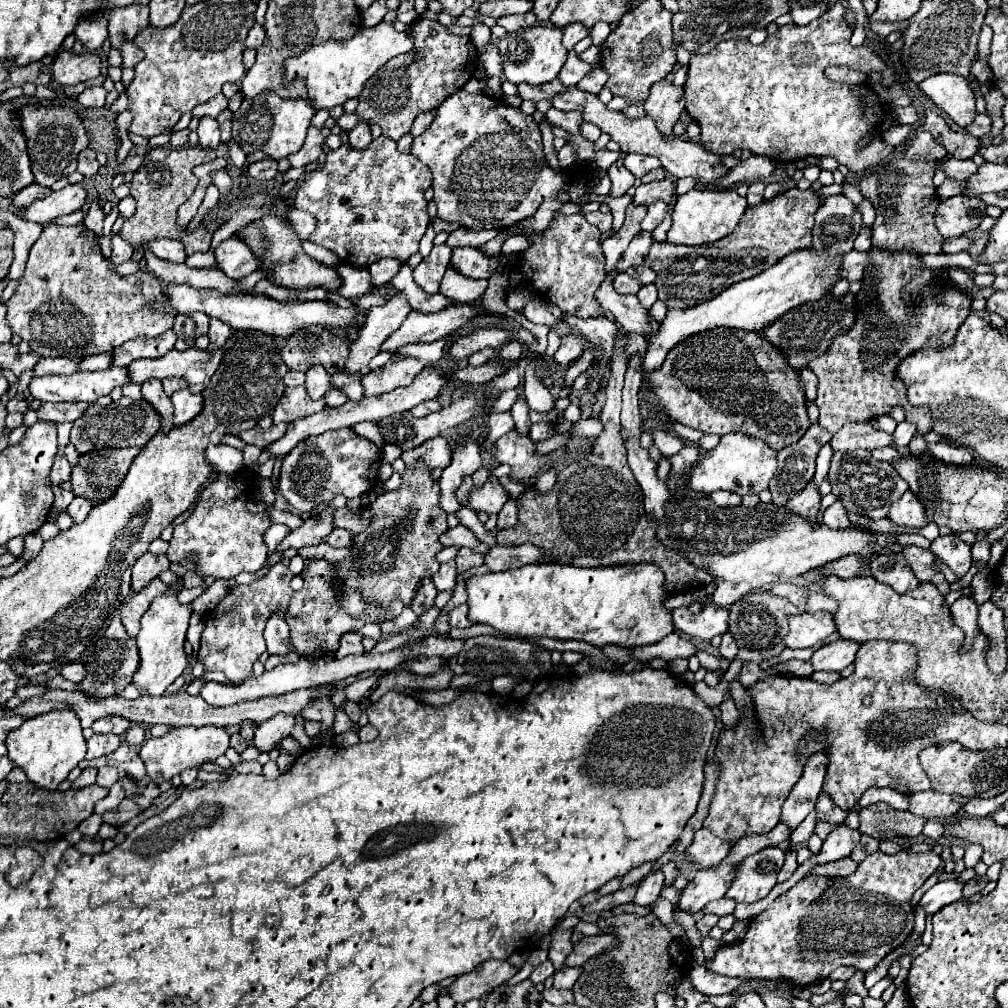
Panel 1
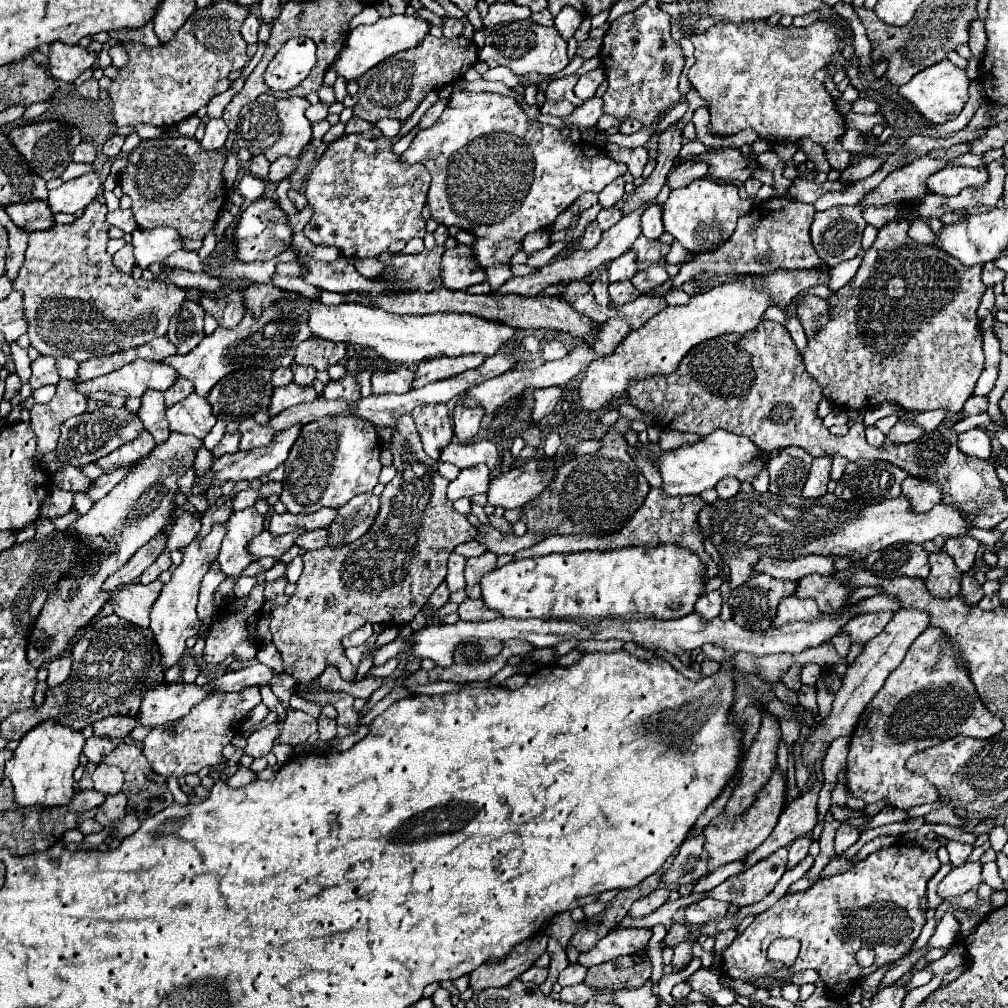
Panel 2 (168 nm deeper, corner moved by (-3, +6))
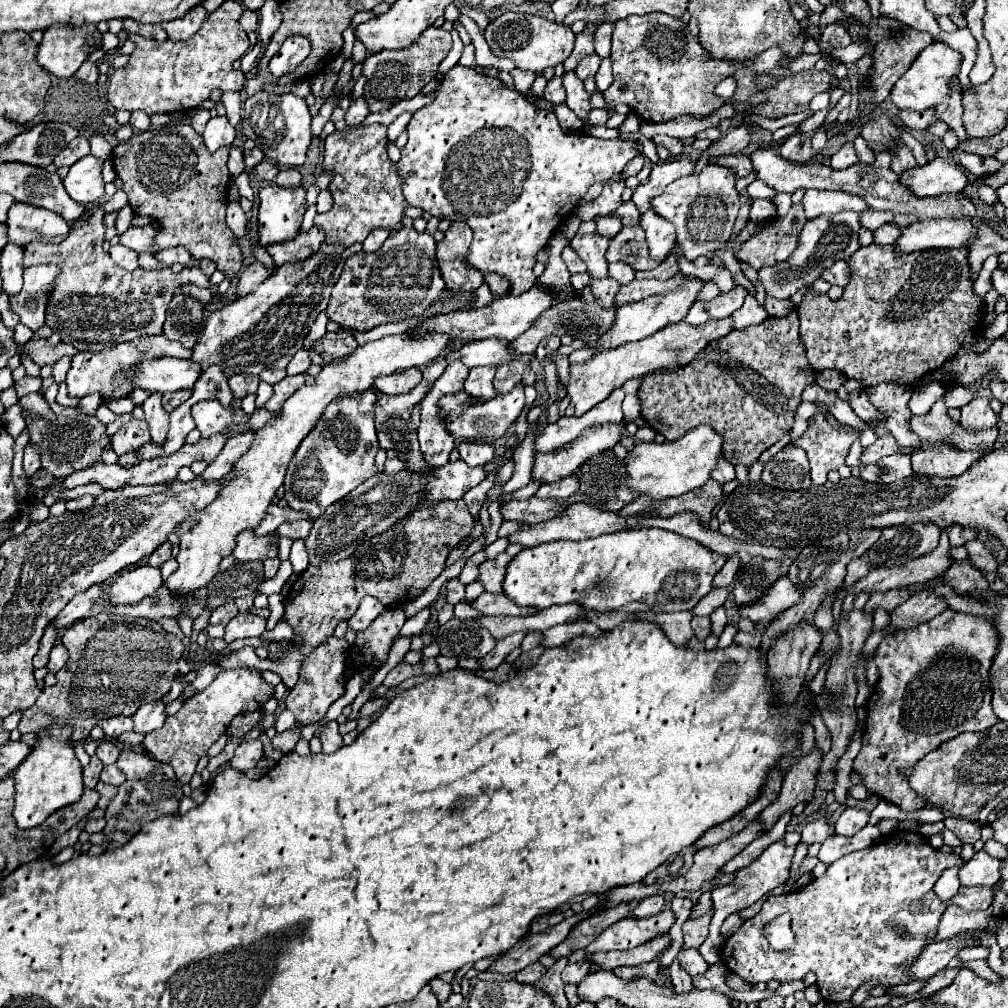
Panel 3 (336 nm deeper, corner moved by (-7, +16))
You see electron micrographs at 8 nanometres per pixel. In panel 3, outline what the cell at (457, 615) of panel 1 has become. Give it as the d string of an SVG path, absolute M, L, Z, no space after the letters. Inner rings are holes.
M484 592L478 596L472 606L480 610L484 616L530 616L536 612L536 608L522 608L514 600L510 600L504 594L490 594Z

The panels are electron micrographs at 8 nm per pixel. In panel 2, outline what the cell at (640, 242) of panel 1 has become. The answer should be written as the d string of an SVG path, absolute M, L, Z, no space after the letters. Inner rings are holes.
M628 250L626 254L622 254L620 258L616 258L614 262L610 262L608 272L610 272L610 282L618 282L620 278L632 278L636 272L636 252Z

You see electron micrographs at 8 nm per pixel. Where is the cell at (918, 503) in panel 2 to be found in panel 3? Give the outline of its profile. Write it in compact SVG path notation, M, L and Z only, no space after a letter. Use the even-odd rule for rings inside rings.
M956 446L946 448L918 448L912 454L912 468L916 474L928 476L958 476L970 468L974 460L982 458L982 450L960 450Z

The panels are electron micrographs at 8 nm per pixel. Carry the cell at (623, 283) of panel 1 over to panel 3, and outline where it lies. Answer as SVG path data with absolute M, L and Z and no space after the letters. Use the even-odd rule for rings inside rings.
M602 278L602 280L592 280L590 288L592 288L592 296L604 308L612 308L614 306L614 296L616 296L620 284L616 280L612 280L612 278Z

